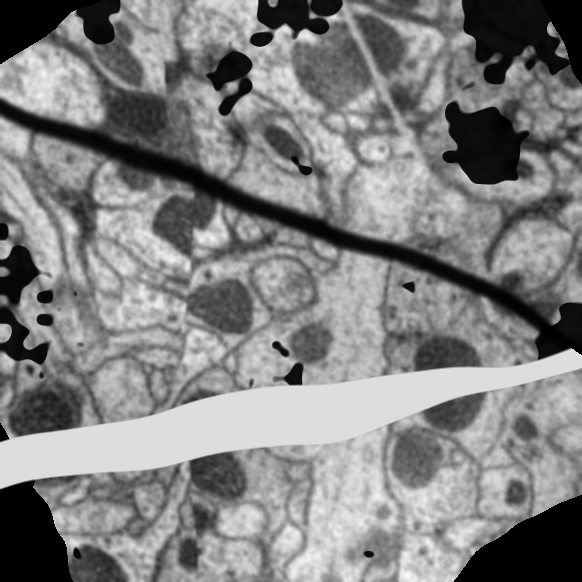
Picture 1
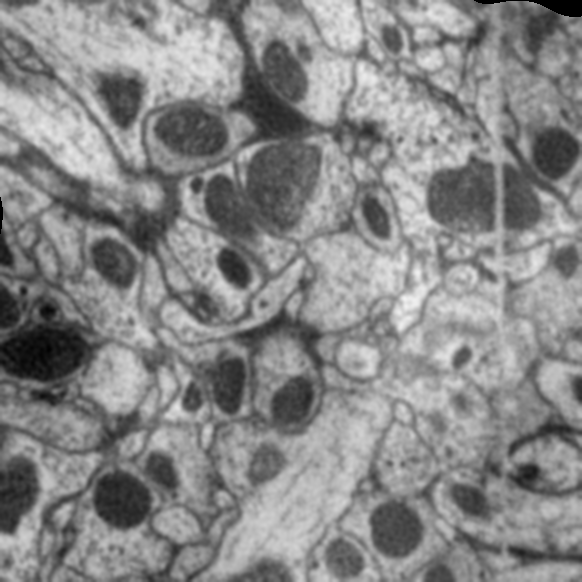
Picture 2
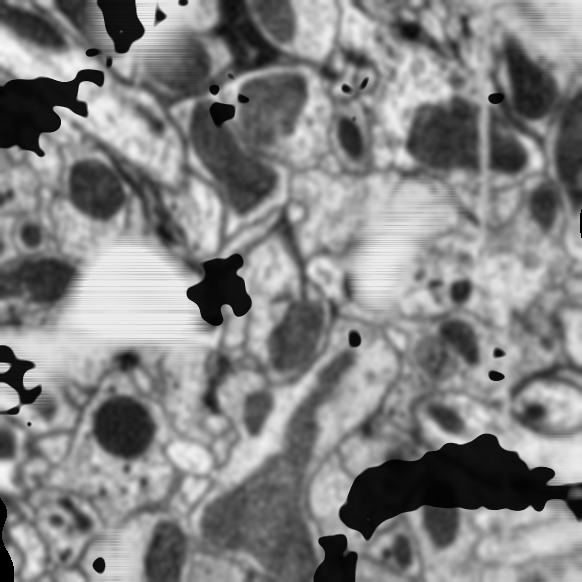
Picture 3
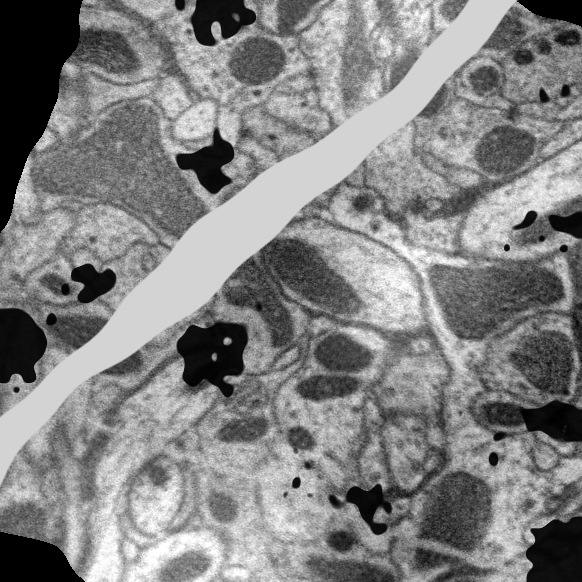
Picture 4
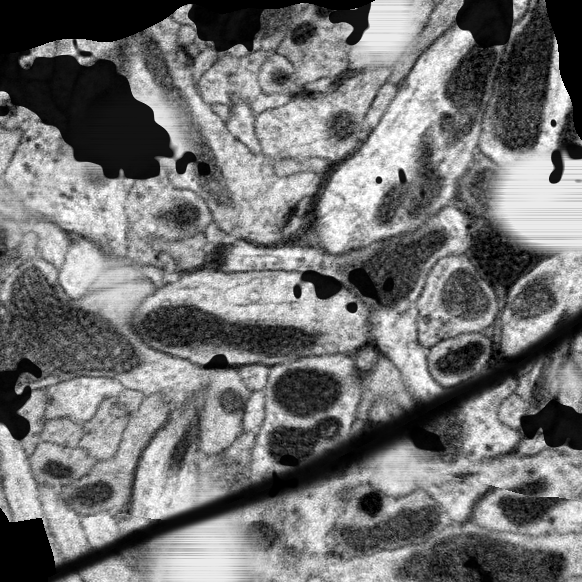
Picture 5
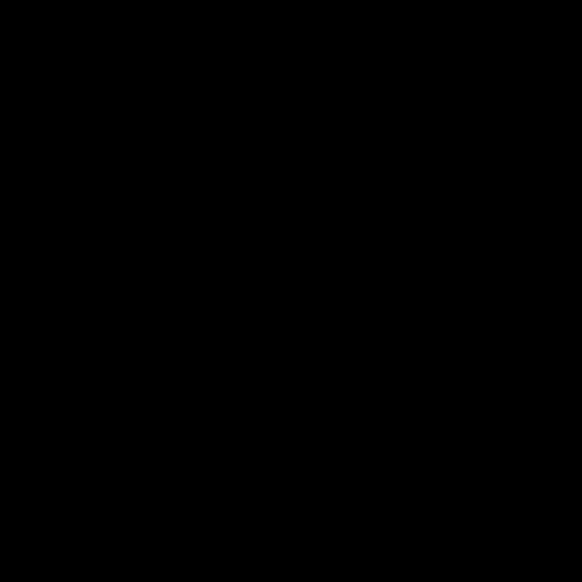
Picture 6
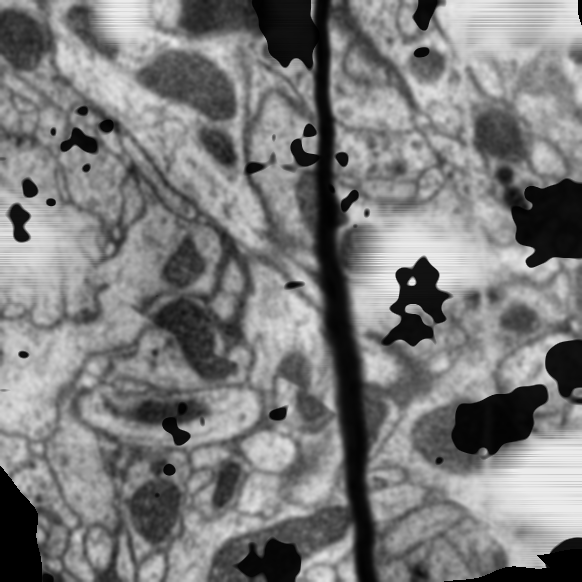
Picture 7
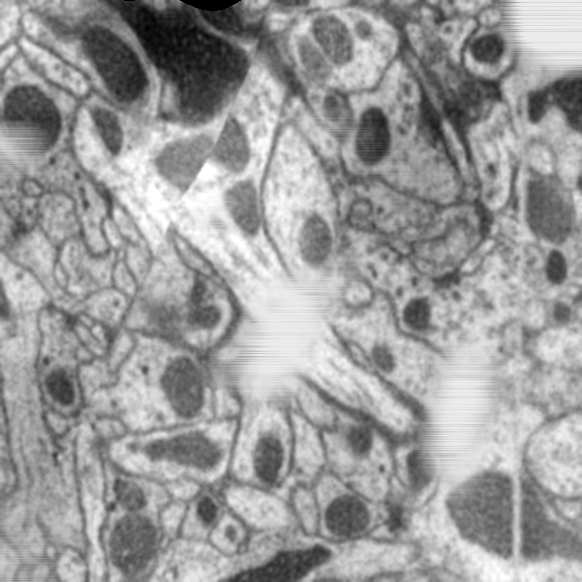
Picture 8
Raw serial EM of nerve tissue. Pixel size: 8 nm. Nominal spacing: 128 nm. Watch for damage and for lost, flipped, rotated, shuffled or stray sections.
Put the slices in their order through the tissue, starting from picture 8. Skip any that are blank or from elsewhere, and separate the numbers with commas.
8, 7, 5, 4, 3, 2, 1

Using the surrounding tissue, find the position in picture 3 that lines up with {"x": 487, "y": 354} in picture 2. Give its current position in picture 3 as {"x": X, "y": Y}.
{"x": 493, "y": 290}

